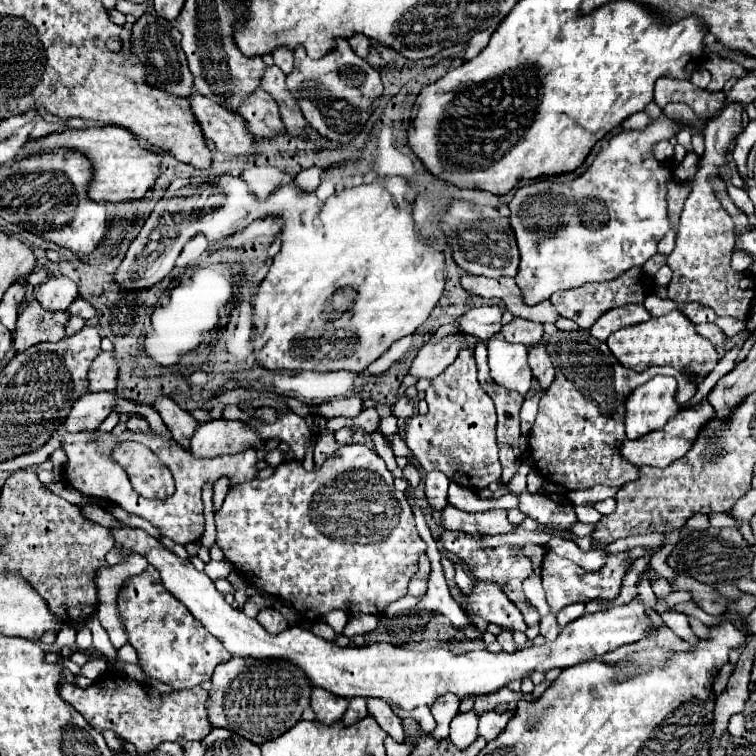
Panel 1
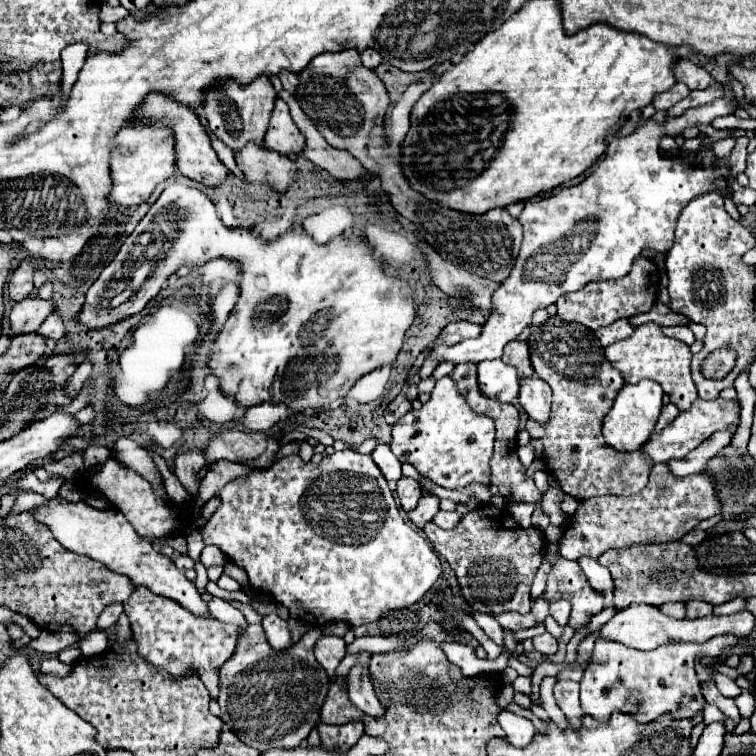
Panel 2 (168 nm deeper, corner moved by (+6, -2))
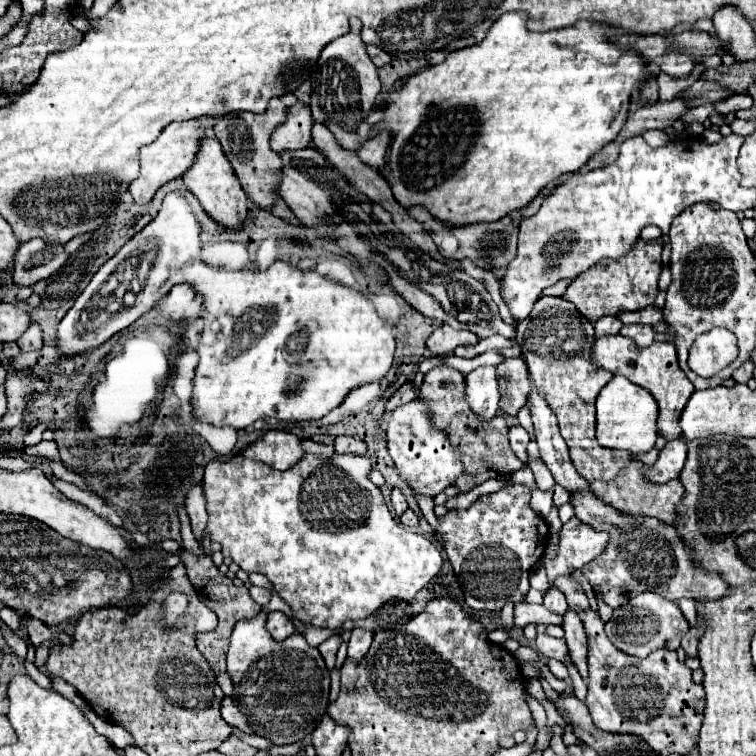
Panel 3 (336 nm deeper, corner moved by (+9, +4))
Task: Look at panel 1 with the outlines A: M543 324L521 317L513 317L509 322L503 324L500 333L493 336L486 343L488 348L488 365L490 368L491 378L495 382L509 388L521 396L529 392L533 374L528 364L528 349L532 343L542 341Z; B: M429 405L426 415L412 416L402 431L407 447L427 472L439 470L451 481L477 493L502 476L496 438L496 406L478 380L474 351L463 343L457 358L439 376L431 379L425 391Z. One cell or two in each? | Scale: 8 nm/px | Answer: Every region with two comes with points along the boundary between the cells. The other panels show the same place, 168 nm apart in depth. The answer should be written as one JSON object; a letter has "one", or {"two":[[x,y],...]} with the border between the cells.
{"A":{"two":[[499,333],[508,341],[520,342],[529,347]]},"B":"one"}

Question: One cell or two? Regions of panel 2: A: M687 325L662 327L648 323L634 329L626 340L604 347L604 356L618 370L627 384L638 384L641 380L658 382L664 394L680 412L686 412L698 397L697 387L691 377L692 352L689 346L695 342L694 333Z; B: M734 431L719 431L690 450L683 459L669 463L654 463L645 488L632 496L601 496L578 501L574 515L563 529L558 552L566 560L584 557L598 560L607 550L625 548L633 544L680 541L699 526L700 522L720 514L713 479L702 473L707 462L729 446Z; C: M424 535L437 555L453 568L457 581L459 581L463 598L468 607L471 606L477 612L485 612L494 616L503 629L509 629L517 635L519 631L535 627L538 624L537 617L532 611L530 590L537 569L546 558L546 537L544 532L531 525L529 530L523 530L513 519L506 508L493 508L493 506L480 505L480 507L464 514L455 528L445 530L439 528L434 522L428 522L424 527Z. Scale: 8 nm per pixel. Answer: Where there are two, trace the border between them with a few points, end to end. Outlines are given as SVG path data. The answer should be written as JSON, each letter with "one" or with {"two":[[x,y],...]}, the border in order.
{"A":{"two":[[662,327],[661,331],[665,335],[678,339],[688,346]]},"B":{"two":[[667,463],[668,469],[676,476],[701,473]]},"C":{"two":[[531,611],[526,613],[520,613],[516,610],[505,611],[494,617]]}}

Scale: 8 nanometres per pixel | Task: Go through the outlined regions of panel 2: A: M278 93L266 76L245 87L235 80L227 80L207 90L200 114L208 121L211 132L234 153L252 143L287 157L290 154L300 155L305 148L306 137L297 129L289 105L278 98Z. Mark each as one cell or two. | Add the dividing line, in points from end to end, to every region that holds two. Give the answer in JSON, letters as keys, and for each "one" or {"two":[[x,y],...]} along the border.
{"A":{"two":[[277,96],[269,118],[268,127],[264,133],[264,146]]}}

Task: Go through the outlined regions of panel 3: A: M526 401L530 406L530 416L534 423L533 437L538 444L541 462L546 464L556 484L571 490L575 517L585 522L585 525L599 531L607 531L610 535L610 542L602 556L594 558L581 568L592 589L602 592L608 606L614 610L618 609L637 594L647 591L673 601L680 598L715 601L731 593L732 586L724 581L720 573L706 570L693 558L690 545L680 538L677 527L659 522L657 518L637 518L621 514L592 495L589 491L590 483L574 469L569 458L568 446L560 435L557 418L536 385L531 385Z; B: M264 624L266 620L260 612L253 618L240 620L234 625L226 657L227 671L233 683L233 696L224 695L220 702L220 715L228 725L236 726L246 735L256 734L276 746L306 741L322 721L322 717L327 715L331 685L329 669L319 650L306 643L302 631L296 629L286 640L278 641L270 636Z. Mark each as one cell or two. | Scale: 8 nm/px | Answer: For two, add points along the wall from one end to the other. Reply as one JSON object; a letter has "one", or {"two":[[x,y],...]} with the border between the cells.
{"A":"one","B":{"two":[[232,697],[234,704],[245,717],[253,733]]}}

